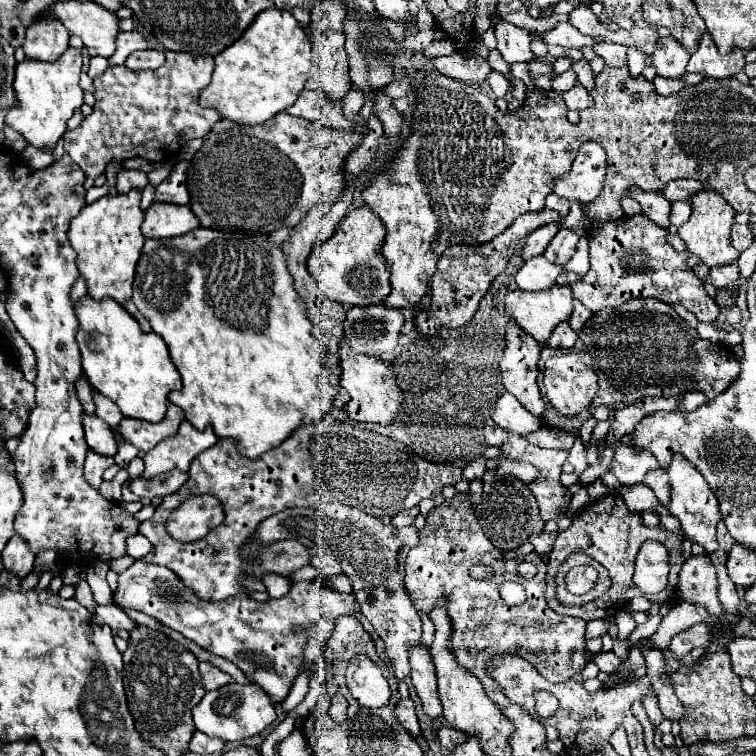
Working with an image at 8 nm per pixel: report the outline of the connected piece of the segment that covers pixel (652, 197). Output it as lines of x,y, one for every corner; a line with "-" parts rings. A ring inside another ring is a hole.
633,188
631,190
631,198
637,200
643,208
643,214
647,218
651,218
653,222
657,222
657,226
661,228
669,228
669,214
671,214
671,204
669,200
665,200
661,194
655,194
655,192
643,192
643,190
637,190

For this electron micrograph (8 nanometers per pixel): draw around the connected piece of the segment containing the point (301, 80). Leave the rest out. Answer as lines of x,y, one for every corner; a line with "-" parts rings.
269,8
261,12
243,36
215,56
213,80
201,90
199,102
205,108
215,108
221,118
243,126
257,126
291,106
313,68
313,44
309,34
299,28
297,20
287,10

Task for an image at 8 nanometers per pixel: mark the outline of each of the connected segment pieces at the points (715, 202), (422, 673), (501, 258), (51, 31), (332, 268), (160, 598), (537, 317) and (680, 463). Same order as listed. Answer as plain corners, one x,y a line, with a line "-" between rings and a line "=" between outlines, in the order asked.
711,190
709,192
697,192
689,202
693,206
693,214
691,214
689,222
683,224
677,232
685,240
687,250
691,254
695,254
697,258
701,258
701,262
705,262
709,268
735,262
739,258
739,252
731,246
731,240
729,240
735,210
729,206
729,202
=
423,644
415,646
409,652
409,660
411,660
411,682
417,696
421,698
423,712
429,718
439,718
441,700
437,698
437,676
435,676
435,666
429,650
=
543,208
541,212
523,214
503,234
499,234
497,238
493,238
487,244
481,244
481,246
463,246
463,244
461,246
449,246
437,262
437,272
431,276
431,310
427,312
427,318
421,318
423,334
425,334
425,330
433,330
433,328
439,328
439,326
461,328
463,324
467,324
473,318
473,314
477,312
479,302
485,296
485,292
489,290
495,276
499,276
505,270
509,258
513,256
513,252
519,244
519,240
529,236
539,226
545,226
549,222
561,222
561,220
563,218
559,214
=
53,16
29,26
23,42
25,58
55,62
69,46
69,32
=
367,206
347,212
343,220
337,224
333,236
323,244
315,246
309,258
309,272
321,284
323,296
345,306
383,304
383,300
391,292
389,268
381,254
383,240
385,226
=
135,560
131,568
119,576
119,588
113,598
123,608
145,612
181,632
201,648
231,660
249,682
261,686
261,690
269,694
273,704
281,704
287,698
303,664
307,636
299,626
311,628
317,620
333,622
341,614
355,612
353,594
339,594
317,580
291,582
291,590
285,596
269,598
267,602
257,602
249,594
225,598
225,602
205,602
197,598
177,574
143,560
=
551,286
545,292
515,290
507,294
507,316
513,318
527,334
545,344
557,324
573,312
573,290
569,286
=
675,454
671,460
671,466
667,468
669,478
671,478
671,504
669,504
669,512
681,520
681,528
685,530
685,536
691,538
695,544
703,546
705,552
715,552
717,550
717,522
721,520
719,514
719,504
717,498
713,494
713,490
709,488
709,484
705,482
705,478
701,478
699,470
685,462
685,458
681,454

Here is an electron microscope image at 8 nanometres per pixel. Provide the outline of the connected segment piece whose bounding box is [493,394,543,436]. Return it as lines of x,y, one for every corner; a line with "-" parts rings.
503,394
497,400
497,408
493,412
493,420
507,432
525,436
531,432
537,432
543,424
541,420
537,420
533,414
529,414
529,410
525,410
519,400
511,394

